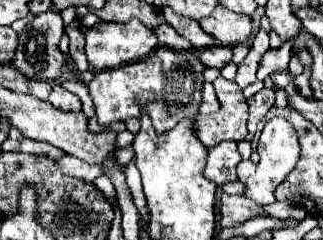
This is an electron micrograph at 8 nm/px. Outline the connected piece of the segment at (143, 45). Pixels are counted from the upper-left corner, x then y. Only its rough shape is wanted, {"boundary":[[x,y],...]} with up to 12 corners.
{"boundary":[[137,18],[99,22],[85,32],[95,70],[141,60],[157,36]]}

